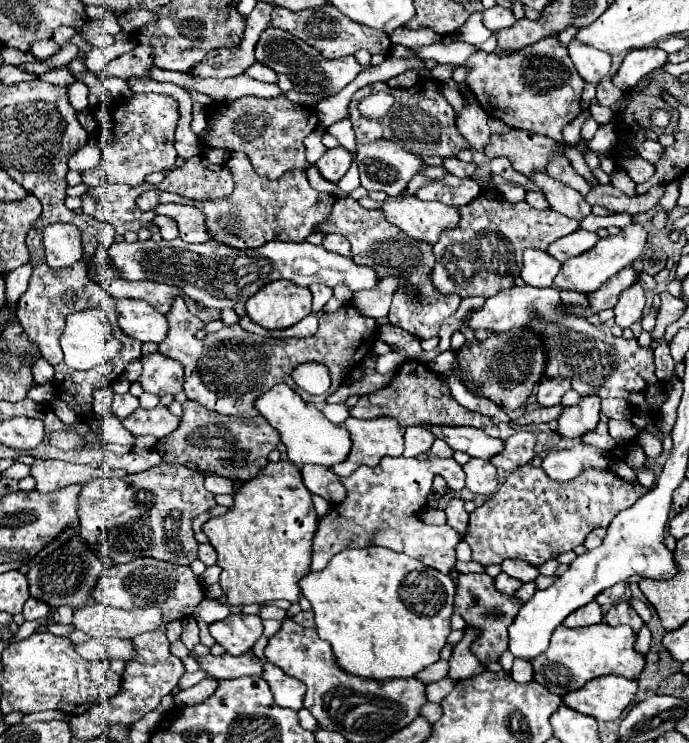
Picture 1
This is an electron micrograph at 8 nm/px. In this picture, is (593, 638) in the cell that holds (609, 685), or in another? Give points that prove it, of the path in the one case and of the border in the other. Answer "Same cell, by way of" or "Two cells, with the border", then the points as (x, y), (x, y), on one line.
Two cells, with the border (561, 697), (564, 697), (567, 693), (579, 690), (584, 684), (600, 676), (620, 675), (625, 676), (625, 679), (638, 678)

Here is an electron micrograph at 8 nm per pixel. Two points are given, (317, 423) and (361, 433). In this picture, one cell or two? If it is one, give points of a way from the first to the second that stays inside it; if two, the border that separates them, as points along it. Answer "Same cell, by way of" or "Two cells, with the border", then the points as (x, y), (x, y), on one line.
Two cells, with the border (332, 469), (332, 466), (344, 462), (344, 460), (348, 458), (348, 454), (352, 449), (351, 436), (349, 435), (349, 432), (343, 427), (343, 425)

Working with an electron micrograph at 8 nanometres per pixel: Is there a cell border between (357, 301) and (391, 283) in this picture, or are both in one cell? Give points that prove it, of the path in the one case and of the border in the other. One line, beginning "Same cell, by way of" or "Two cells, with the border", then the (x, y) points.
Same cell, by way of (374, 297)

